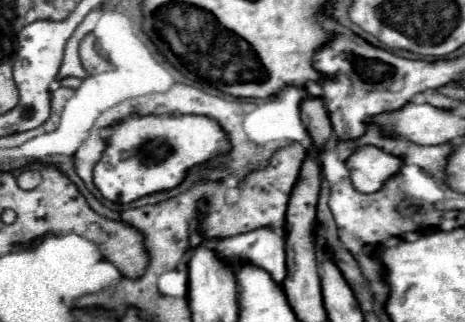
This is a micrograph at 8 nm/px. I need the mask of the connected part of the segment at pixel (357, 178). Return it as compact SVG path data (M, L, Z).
M363 146L357 148L347 158L347 168L351 174L351 184L359 192L377 192L387 178L399 172L401 160L397 156L391 156L375 146Z

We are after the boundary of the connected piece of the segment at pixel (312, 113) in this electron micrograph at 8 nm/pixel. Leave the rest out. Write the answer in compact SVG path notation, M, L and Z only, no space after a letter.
M307 96L301 102L301 122L307 128L309 136L313 138L313 142L317 146L323 146L327 142L327 138L331 136L331 120L329 120L329 112L323 104L323 98L313 98Z

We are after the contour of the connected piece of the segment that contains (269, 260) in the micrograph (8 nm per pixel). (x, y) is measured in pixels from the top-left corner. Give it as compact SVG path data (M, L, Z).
M253 230L249 234L239 234L233 238L213 242L213 252L219 260L227 262L231 268L241 264L253 264L273 278L279 286L287 274L285 268L285 238L281 230Z

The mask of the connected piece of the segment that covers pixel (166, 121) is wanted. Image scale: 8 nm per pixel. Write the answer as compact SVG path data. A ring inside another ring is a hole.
M135 112L129 118L119 120L111 126L111 134L105 144L107 144L105 152L93 168L93 182L103 194L103 198L115 204L129 204L147 194L173 190L185 180L187 170L191 170L193 166L205 166L215 158L229 154L231 150L229 136L219 126L219 122L209 116L195 116L195 114L155 116L155 114ZM147 144L167 144L167 146L151 146L151 150L147 154L143 152L143 156L155 156L155 158L165 158L167 154L169 156L165 160L151 160L151 158L143 160L139 156L139 150L143 150Z

